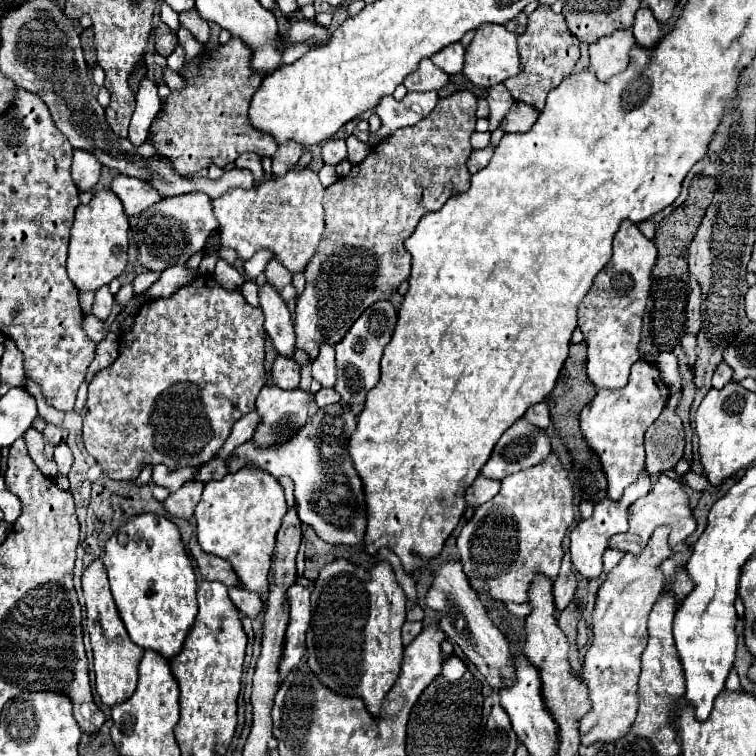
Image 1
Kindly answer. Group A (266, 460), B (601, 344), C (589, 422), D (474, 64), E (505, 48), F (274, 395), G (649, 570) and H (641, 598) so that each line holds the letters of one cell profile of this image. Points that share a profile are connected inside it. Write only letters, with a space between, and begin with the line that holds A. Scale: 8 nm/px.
A
B
C
D E
F
G H

